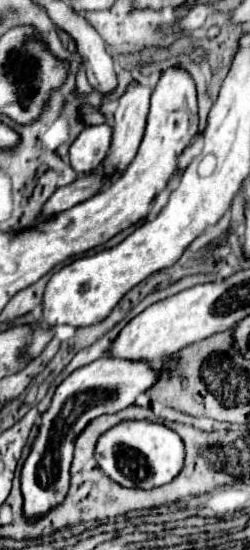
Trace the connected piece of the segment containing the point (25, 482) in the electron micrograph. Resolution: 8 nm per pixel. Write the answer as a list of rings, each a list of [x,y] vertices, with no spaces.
[[[103,356],[83,368],[77,368],[73,374],[69,374],[55,390],[51,408],[43,414],[43,424],[41,424],[41,432],[37,436],[37,440],[31,446],[31,454],[23,464],[21,470],[21,490],[23,490],[23,514],[25,520],[29,524],[39,522],[49,510],[53,510],[55,506],[59,506],[67,492],[69,492],[69,466],[71,466],[71,458],[73,458],[73,442],[75,436],[79,436],[79,432],[89,424],[89,420],[95,420],[99,414],[115,414],[127,406],[133,406],[137,396],[147,392],[157,380],[159,376],[169,376],[169,358],[163,360],[163,364],[159,368],[153,368],[149,362],[145,360],[121,360],[121,358],[113,358],[113,356]]]

